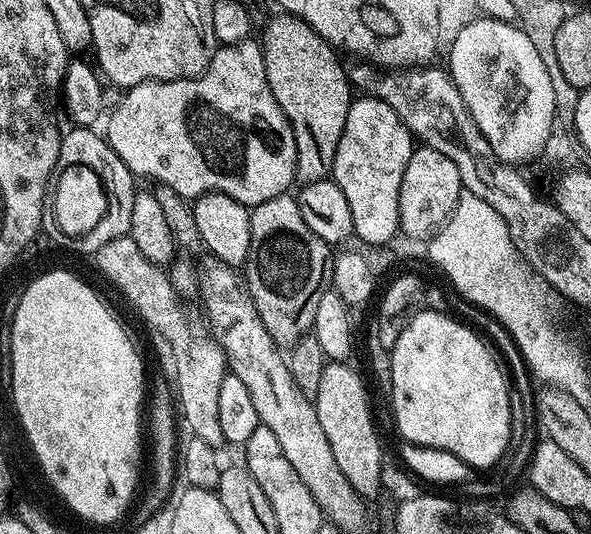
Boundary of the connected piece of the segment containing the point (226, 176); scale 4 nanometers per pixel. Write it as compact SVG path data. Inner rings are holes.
M257 39L241 40L235 44L221 45L215 51L210 64L199 76L193 76L187 80L149 80L143 84L137 84L135 88L125 89L122 101L114 108L110 121L106 124L104 135L110 149L117 154L134 173L135 177L151 176L159 180L166 188L171 188L178 196L190 196L197 198L206 192L223 192L236 202L247 206L253 206L260 202L268 202L268 198L276 198L287 191L290 183L295 183L298 163L296 162L296 138L284 110L280 110L280 102L272 94L272 86L268 86L268 74L264 70L264 58L262 57L262 45Z

